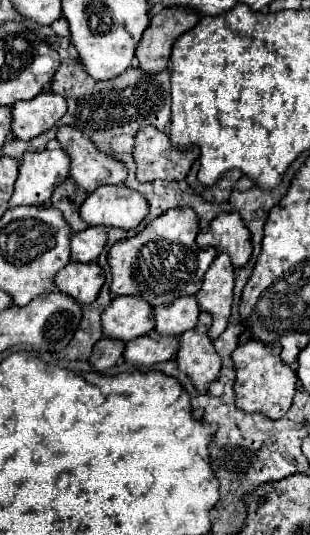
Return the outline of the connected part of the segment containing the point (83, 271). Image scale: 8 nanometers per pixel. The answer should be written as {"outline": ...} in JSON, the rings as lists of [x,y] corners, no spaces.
{"outline":[[[69,263],[55,275],[57,289],[71,295],[79,305],[93,303],[103,281],[103,269],[95,263]]]}

